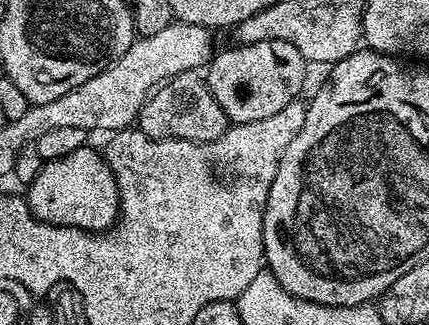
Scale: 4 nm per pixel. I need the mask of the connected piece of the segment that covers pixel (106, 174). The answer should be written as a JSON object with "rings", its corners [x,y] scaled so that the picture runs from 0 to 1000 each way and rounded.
{"rings":[[[203,446],[177,458],[177,471],[159,471],[159,483],[100,498],[93,532],[65,569],[70,591],[56,600],[82,674],[133,698],[175,698],[221,717],[245,717],[275,683],[270,545],[247,505],[245,474],[235,462],[217,465],[214,452]]]}

